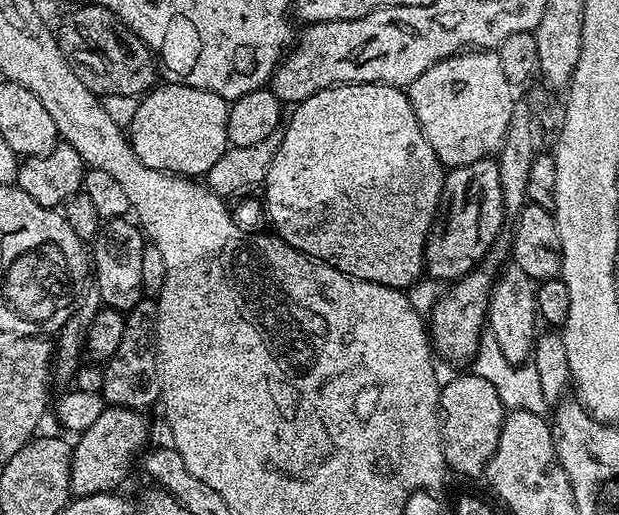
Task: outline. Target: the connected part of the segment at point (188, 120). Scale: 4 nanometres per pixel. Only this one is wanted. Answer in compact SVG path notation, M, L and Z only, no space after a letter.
M163 82L141 96L136 117L128 128L130 146L134 155L148 169L169 171L171 175L202 177L220 161L228 140L227 100L204 89L192 89L183 83Z

